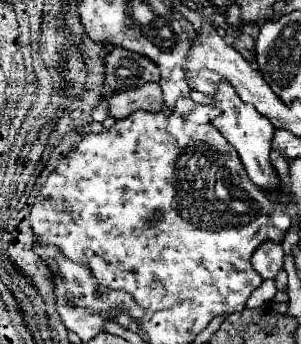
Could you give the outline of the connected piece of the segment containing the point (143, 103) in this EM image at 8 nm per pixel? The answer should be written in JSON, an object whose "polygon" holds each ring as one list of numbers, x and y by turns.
{"polygon":[[151,82,143,84,143,88,133,88,127,92,115,92,113,96,105,96,111,104,111,116,125,118,135,110,147,110,147,112,159,112,161,110,161,84]]}

